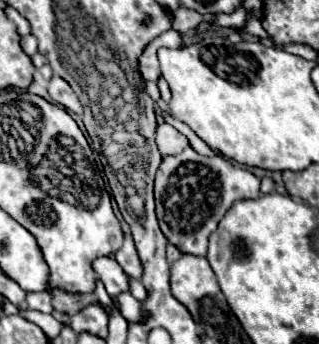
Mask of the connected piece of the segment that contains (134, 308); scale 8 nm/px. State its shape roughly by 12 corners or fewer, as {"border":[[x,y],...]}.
{"border":[[131,293],[119,295],[119,311],[127,323],[145,323],[143,303]]}

